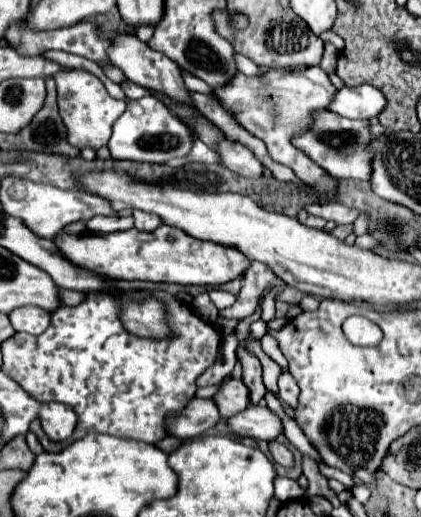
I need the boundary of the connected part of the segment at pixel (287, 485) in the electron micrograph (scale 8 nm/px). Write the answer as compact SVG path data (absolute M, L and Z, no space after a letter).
M276 477L274 481L274 489L276 489L276 497L280 501L290 501L290 499L306 499L306 489L298 485L298 481L288 479L288 477Z

